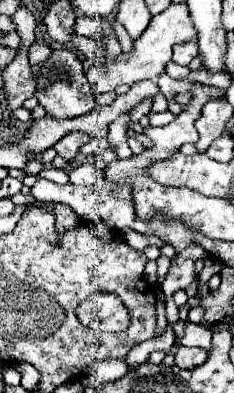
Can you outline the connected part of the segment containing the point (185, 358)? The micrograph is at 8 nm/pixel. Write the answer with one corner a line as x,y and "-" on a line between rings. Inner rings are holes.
178,347
176,351
176,365
182,369
194,369
202,363
206,363
208,353
200,347

